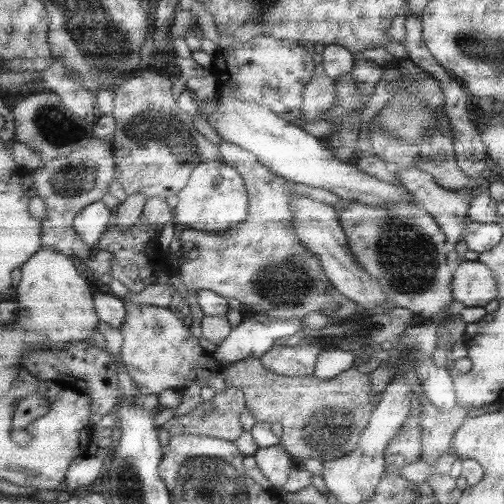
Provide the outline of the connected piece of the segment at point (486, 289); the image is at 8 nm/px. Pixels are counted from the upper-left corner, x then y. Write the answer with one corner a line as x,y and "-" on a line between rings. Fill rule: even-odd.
461,260
451,272
451,296
465,308
483,308
497,298
495,276
483,262

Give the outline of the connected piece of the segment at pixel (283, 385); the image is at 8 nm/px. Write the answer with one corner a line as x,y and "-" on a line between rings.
245,358
223,368
225,386
243,392
245,408
251,418
261,424
281,424
279,446
297,462
303,464
309,458
333,460
347,456
357,448
357,440
367,426
381,394
371,396
371,378
355,368
337,374
331,380
319,380
317,376
279,376
269,372
259,358

